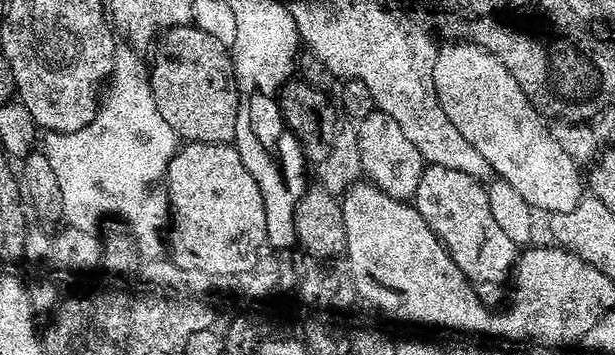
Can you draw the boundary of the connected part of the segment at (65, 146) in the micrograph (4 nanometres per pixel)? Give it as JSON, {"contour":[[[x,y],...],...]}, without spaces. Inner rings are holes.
{"contour":[[[126,42],[116,43],[115,46],[115,68],[111,71],[109,79],[105,84],[105,91],[101,96],[99,109],[95,111],[95,117],[92,118],[85,126],[81,126],[79,130],[72,132],[47,132],[44,135],[41,150],[45,154],[45,158],[49,158],[49,167],[55,171],[57,183],[61,189],[61,206],[63,207],[63,220],[68,225],[78,229],[95,232],[98,229],[99,219],[102,216],[120,216],[124,220],[126,231],[130,232],[131,239],[135,242],[135,251],[144,261],[158,260],[165,252],[165,229],[169,224],[169,205],[167,202],[167,194],[164,188],[164,180],[167,174],[167,164],[175,156],[177,151],[177,137],[173,126],[169,126],[169,122],[165,122],[165,118],[161,118],[161,113],[157,110],[157,102],[153,99],[153,90],[151,89],[151,73],[149,71],[148,61],[142,60],[140,53],[132,48]]]}

